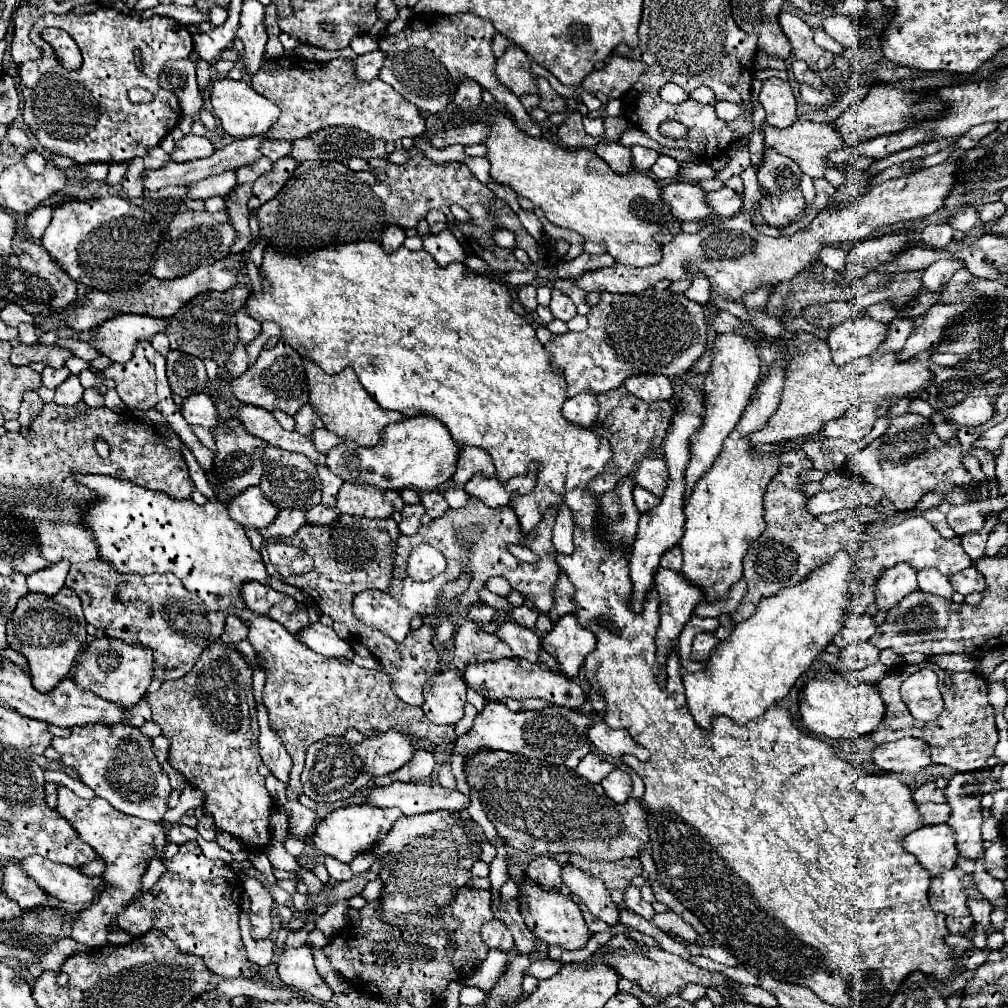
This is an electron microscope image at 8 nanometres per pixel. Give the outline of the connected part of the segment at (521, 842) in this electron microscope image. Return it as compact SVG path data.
M482 750L464 764L464 772L468 786L478 790L484 812L496 826L496 832L506 840L508 846L516 850L528 854L576 852L588 860L620 860L626 856L638 856L648 842L648 826L642 800L630 798L624 804L616 804L604 794L600 784L592 784L586 778L580 778L566 766L554 766L544 760L524 758L510 752Z

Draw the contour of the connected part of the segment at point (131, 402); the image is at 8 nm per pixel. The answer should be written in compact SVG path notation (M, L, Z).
M142 340L134 350L132 360L124 364L112 362L112 366L104 370L104 376L116 382L116 392L128 408L144 410L144 406L154 408L158 404L154 354L152 344Z

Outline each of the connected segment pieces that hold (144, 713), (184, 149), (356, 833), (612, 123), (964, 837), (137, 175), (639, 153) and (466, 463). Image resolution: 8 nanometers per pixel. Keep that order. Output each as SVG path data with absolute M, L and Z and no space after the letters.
M143 697L135 707L126 712L124 720L122 720L121 723L132 724L132 726L140 728L144 722L151 720L151 716L150 707Z
M188 134L176 144L176 150L170 156L174 162L188 162L196 158L208 158L212 154L214 154L214 144L206 136Z
M348 806L348 808L338 808L332 814L328 814L316 828L314 832L314 844L316 852L322 856L334 856L340 862L352 862L356 856L368 852L374 848L376 842L380 842L396 818L400 818L402 812L396 808L374 808L374 806Z
M618 116L618 118L606 118L604 120L604 126L606 126L606 132L604 132L604 140L618 140L620 138L620 134L628 128L628 122L622 118L622 116Z
M982 768L976 772L958 772L950 778L948 786L946 786L946 802L950 806L950 818L948 818L948 826L954 830L954 838L956 838L956 848L962 856L976 860L982 854L982 836L980 836L980 826L982 826L982 806L980 800L984 794L994 790L996 780L992 780L994 768Z
M134 158L132 162L128 162L130 168L126 172L126 178L122 180L122 186L126 190L126 194L130 198L134 196L140 196L142 190L144 190L144 184L142 184L142 170L144 170L144 160L142 158Z
M632 146L630 150L632 150L632 166L634 166L634 170L638 170L638 172L650 170L650 166L652 166L652 164L656 162L656 158L658 158L658 152L648 150L648 148L644 148L644 146Z
M462 446L462 452L458 454L458 464L456 464L456 472L452 476L452 482L458 486L464 486L474 474L494 474L494 464L492 458L486 450L480 448L470 448L470 446Z

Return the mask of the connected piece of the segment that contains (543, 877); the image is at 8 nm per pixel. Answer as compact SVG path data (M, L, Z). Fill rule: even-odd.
M536 856L528 868L524 870L524 874L538 882L540 886L548 888L548 890L560 890L562 888L562 880L560 880L560 870L562 870L562 862L558 862L552 856Z

